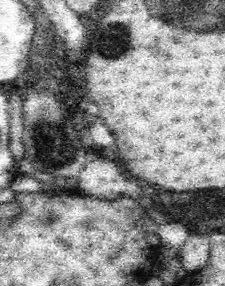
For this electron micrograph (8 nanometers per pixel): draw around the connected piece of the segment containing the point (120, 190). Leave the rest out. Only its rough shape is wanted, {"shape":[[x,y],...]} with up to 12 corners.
{"shape":[[105,157],[78,173],[77,190],[98,199],[139,197],[137,183]]}

